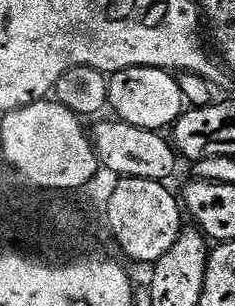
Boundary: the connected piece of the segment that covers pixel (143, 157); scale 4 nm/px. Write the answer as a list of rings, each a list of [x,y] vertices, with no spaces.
[[[114,117],[109,118],[103,118],[101,121],[98,121],[103,121],[103,123],[96,124],[94,131],[92,127],[92,142],[94,144],[94,152],[98,154],[99,164],[105,170],[107,167],[114,174],[114,177],[124,179],[156,179],[159,181],[169,180],[169,175],[177,169],[178,163],[180,164],[180,156],[175,151],[173,142],[165,134],[149,131],[148,129],[140,129],[136,125],[128,125]]]

